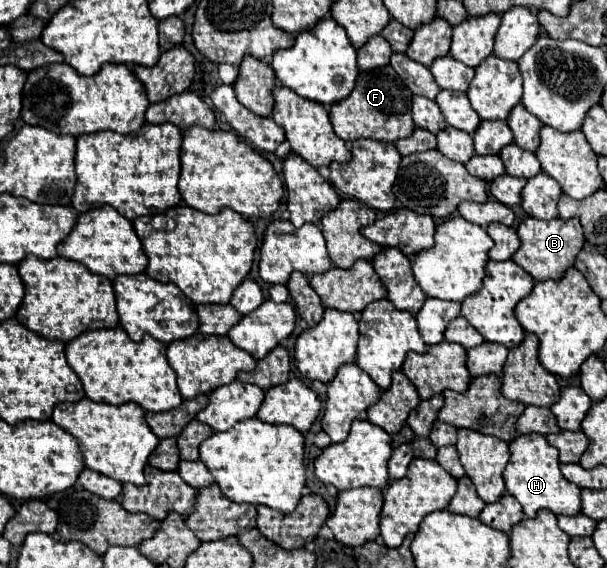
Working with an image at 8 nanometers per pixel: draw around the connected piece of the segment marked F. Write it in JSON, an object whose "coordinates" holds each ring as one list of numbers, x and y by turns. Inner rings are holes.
{"coordinates":[[384,66,380,70,360,72,350,98,332,106,330,120,334,132,344,142,354,142,358,138,396,142,400,138,408,138,416,130,410,106,412,106,412,92,390,66]]}

